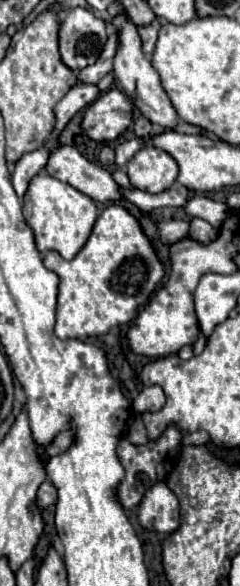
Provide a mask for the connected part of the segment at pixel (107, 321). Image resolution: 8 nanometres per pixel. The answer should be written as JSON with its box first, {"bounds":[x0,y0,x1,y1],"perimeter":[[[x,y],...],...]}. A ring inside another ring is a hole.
{"bounds":[44,205,164,339],"perimeter":[[[108,205],[102,211],[88,243],[72,261],[48,251],[44,255],[44,267],[60,277],[54,327],[54,333],[60,339],[100,337],[116,325],[128,323],[138,307],[152,297],[164,277],[164,267],[140,223],[120,205]]]}

